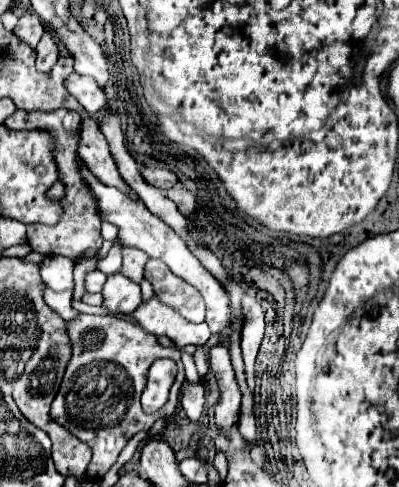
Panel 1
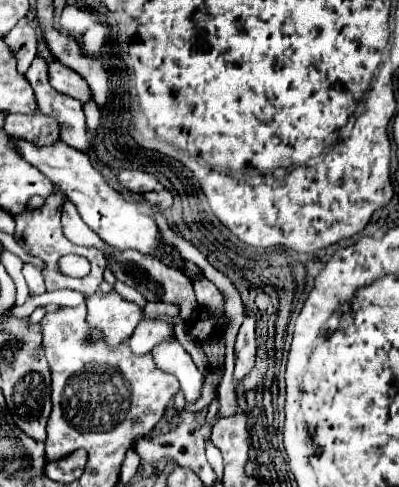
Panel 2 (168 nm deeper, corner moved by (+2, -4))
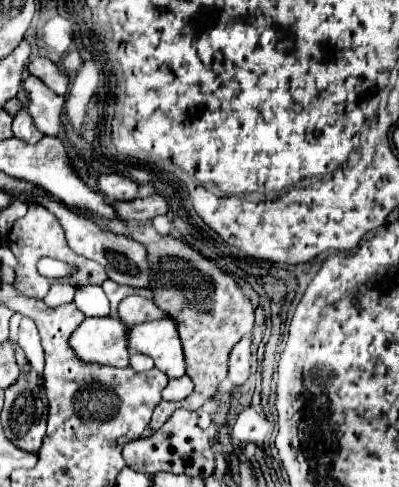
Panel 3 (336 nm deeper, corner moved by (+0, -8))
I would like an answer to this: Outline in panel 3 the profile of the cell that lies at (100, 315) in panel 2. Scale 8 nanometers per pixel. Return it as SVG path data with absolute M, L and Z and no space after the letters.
M86 318L70 336L70 346L84 362L128 366L128 324L120 318Z

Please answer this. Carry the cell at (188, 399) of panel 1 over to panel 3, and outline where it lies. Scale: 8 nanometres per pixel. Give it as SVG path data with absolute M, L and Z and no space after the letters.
M174 320L130 326L128 342L132 350L152 356L156 368L164 372L168 378L176 380L186 374L182 344Z

